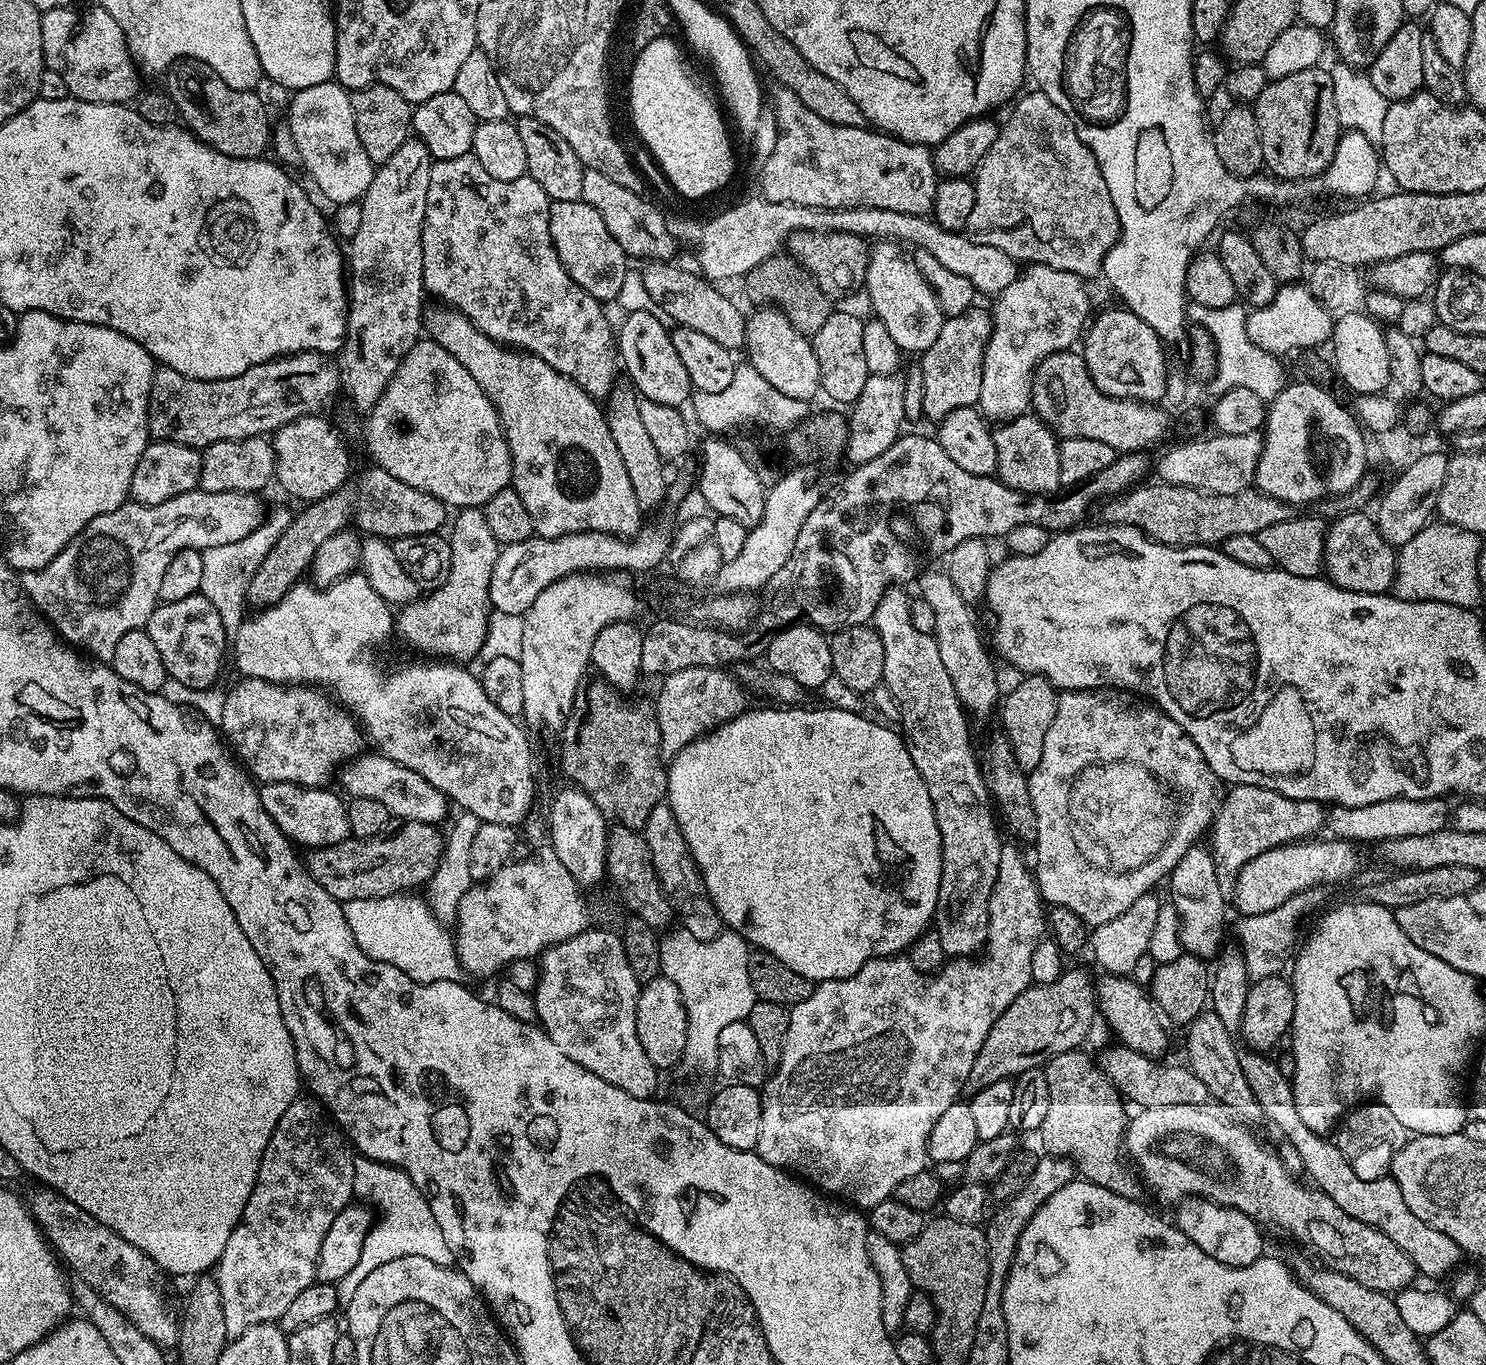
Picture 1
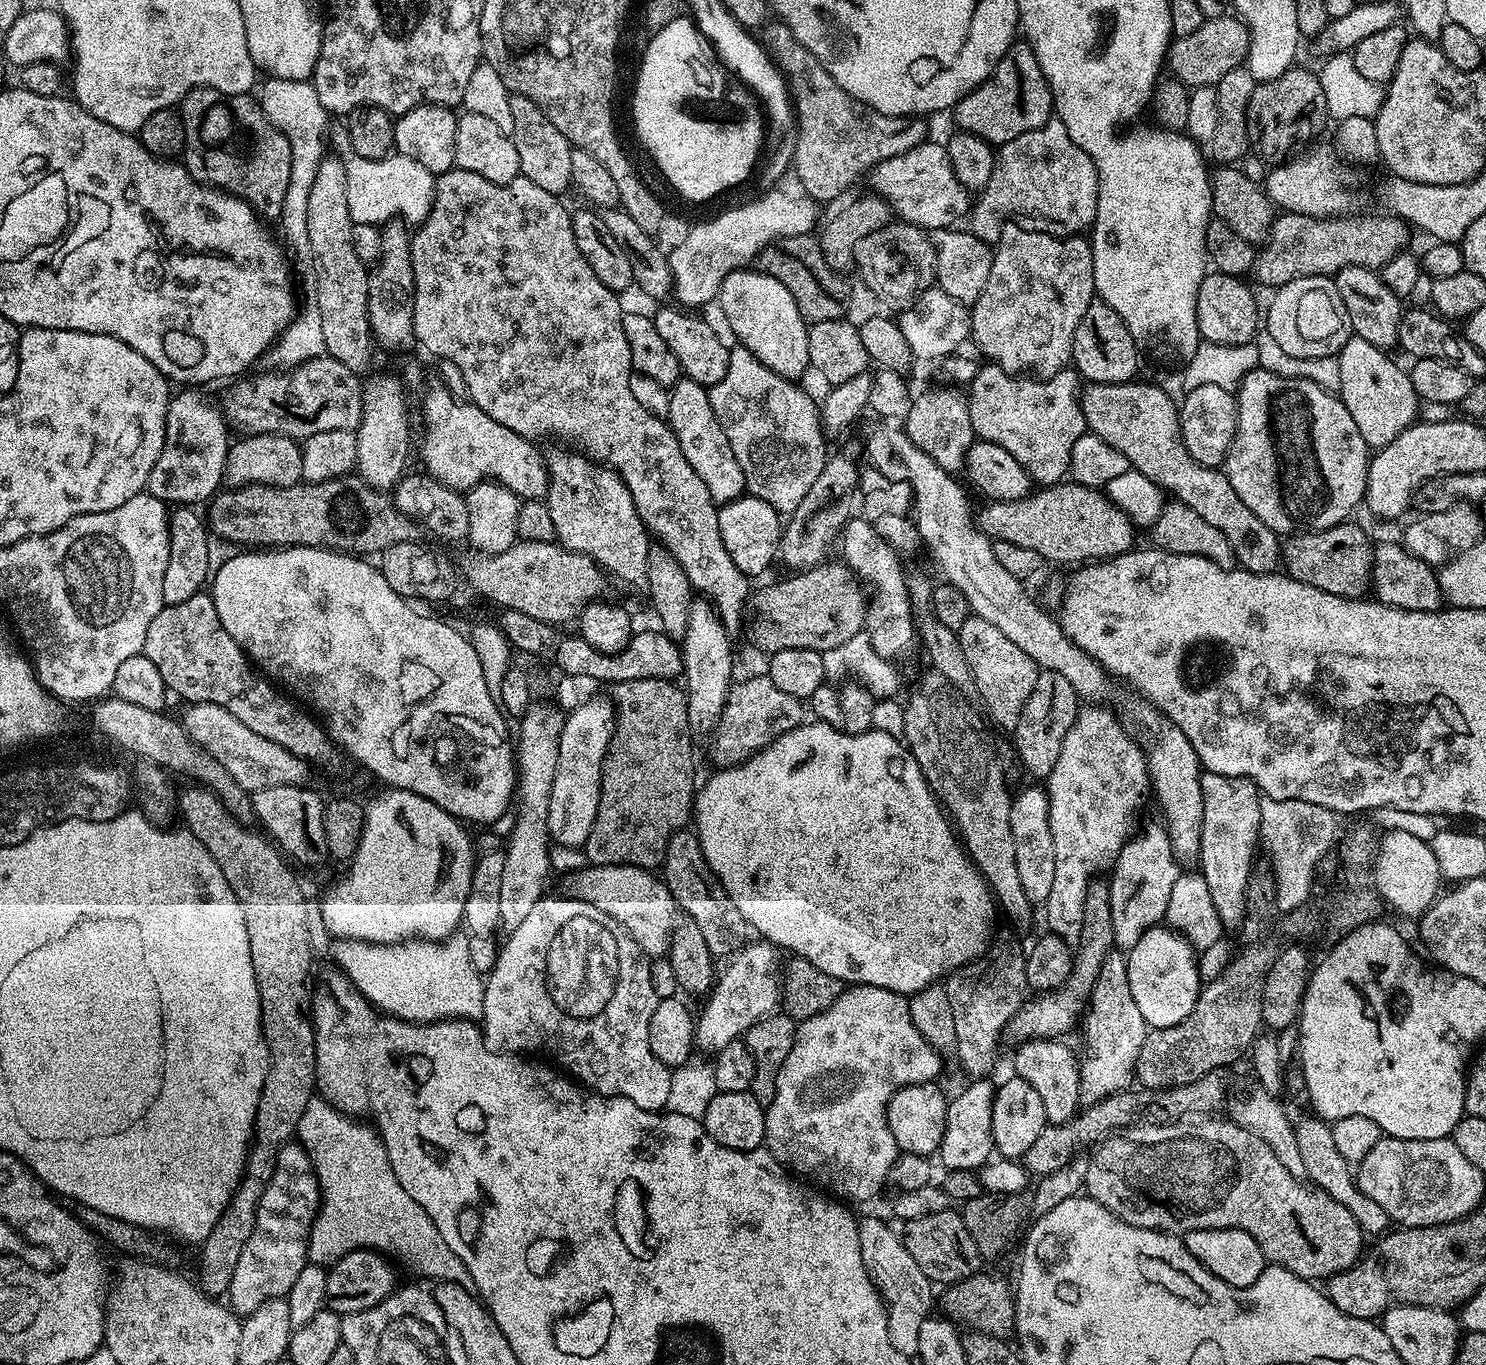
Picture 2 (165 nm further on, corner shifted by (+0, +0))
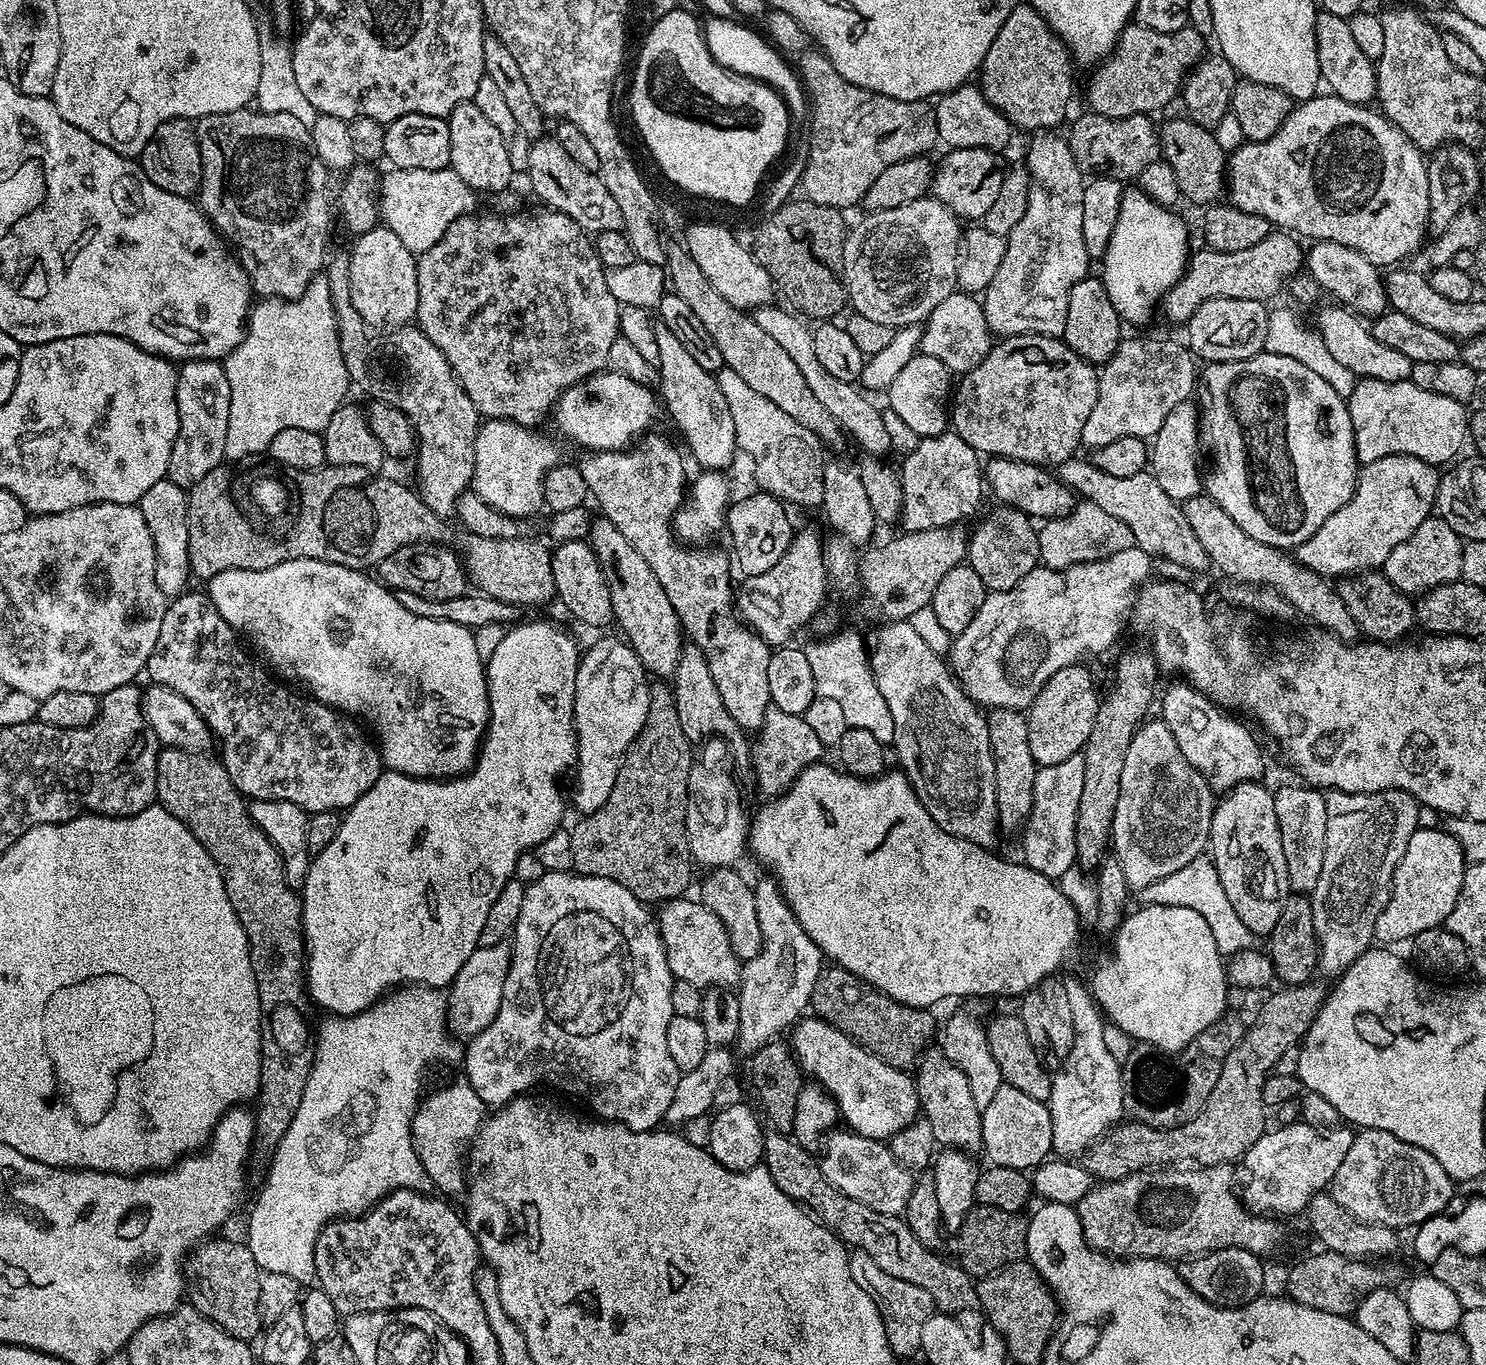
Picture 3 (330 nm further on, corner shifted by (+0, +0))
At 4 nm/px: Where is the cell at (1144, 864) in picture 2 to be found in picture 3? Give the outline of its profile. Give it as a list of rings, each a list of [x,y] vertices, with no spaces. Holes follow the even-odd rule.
[[[1161,718],[1145,719],[1144,723],[1136,729],[1130,742],[1130,750],[1126,750],[1126,766],[1122,766],[1122,786],[1118,786],[1118,804],[1114,812],[1111,851],[1116,857],[1116,861],[1122,866],[1122,874],[1126,874],[1126,882],[1129,889],[1139,890],[1150,886],[1150,882],[1158,882],[1162,878],[1166,878],[1166,874],[1174,874],[1174,870],[1182,870],[1182,866],[1186,866],[1186,862],[1190,862],[1195,856],[1201,855],[1205,851],[1206,845],[1209,843],[1209,832],[1211,830],[1212,813],[1214,809],[1214,791],[1207,784],[1206,778],[1198,772],[1186,760],[1178,748],[1178,742],[1174,740],[1174,735],[1167,728],[1167,724]]]

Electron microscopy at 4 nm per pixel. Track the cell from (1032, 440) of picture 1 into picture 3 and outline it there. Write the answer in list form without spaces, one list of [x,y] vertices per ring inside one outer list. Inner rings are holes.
[[[1026,332],[1022,336],[1005,336],[999,342],[993,343],[992,348],[986,354],[986,358],[982,358],[982,362],[978,362],[978,366],[974,366],[970,369],[970,371],[963,373],[959,377],[960,385],[958,383],[954,388],[954,395],[950,400],[950,424],[954,429],[957,436],[961,436],[962,439],[966,443],[970,445],[972,449],[974,449],[978,454],[983,454],[985,457],[991,458],[993,456],[1005,456],[1006,458],[1010,458],[1011,460],[1021,460],[1022,462],[1026,462],[1027,464],[1039,464],[1041,466],[1058,466],[1062,462],[1066,462],[1067,460],[1073,459],[1077,455],[1076,447],[1081,447],[1081,438],[1082,438],[1082,428],[1086,423],[1086,418],[1090,415],[1090,410],[1094,407],[1094,402],[1098,400],[1098,386],[1099,386],[1099,378],[1098,372],[1093,365],[1089,364],[1087,360],[1083,360],[1081,356],[1078,354],[1074,354],[1074,350],[1070,350],[1070,346],[1064,343],[1063,339],[1057,338],[1055,336],[1039,336],[1036,332]]]

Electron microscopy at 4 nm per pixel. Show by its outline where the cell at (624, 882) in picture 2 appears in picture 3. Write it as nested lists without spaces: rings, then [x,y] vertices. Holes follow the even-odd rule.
[[[677,898],[667,901],[658,912],[660,937],[664,940],[666,962],[670,962],[673,977],[686,982],[694,982],[694,986],[698,986],[701,990],[706,988],[732,988],[739,985],[742,962],[732,949],[726,926],[722,926],[722,918],[718,918],[718,914],[714,914],[714,910],[710,910],[699,899],[688,899]]]

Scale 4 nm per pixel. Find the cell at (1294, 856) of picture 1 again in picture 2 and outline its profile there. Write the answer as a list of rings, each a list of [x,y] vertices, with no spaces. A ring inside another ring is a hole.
[[[1403,830],[1385,831],[1379,837],[1370,876],[1371,879],[1376,879],[1375,891],[1379,892],[1385,905],[1391,911],[1393,908],[1400,916],[1423,916],[1441,891],[1442,877],[1429,841],[1414,838],[1414,834],[1405,834]]]

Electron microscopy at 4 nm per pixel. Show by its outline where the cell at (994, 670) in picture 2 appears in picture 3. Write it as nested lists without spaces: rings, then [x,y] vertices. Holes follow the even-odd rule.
[[[993,709],[988,715],[987,730],[994,754],[995,788],[998,798],[998,818],[1005,833],[1023,829],[1034,802],[1034,778],[1038,765],[1030,752],[1028,720],[1017,709]]]

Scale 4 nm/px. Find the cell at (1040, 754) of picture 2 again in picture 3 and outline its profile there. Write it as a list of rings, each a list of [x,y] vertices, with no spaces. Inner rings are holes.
[[[1083,663],[1062,666],[1054,678],[1046,682],[1046,686],[1034,698],[1034,702],[1026,709],[1030,752],[1034,762],[1042,768],[1054,766],[1054,762],[1066,762],[1066,758],[1077,755],[1083,749],[1093,729],[1095,715],[1101,697],[1096,696],[1096,680]]]

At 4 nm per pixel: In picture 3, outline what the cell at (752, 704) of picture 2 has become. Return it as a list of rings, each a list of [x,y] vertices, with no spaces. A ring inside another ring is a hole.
[[[773,707],[769,708],[764,727],[759,729],[756,738],[751,749],[751,771],[756,772],[756,784],[768,798],[783,796],[798,778],[798,774],[802,774],[802,770],[806,770],[811,764],[821,763],[823,756],[820,755],[826,752],[825,744],[818,742],[814,730],[810,730],[803,716],[786,714],[786,710]]]

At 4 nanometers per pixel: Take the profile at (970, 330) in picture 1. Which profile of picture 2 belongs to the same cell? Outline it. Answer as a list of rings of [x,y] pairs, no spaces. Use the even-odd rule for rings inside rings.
[[[946,387],[948,388],[932,388],[921,396],[917,395],[902,421],[902,427],[910,442],[914,442],[922,454],[930,454],[930,458],[934,458],[942,470],[960,474],[964,471],[966,454],[974,443],[974,433],[970,426],[967,395],[959,387]]]

